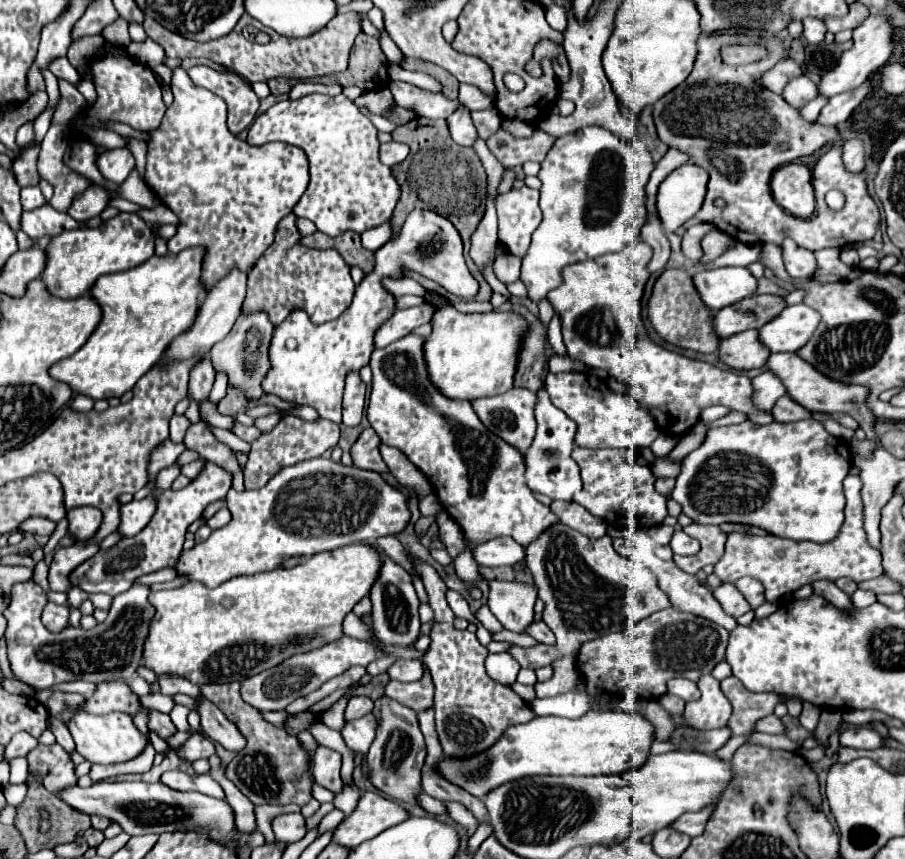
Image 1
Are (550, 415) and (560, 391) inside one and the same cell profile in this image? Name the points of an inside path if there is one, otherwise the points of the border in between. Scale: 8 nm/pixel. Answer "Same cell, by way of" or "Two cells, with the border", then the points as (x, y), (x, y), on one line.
Two cells, with the border (544, 384), (553, 405), (561, 409), (563, 413), (567, 414), (569, 419), (572, 419), (577, 424), (578, 429), (574, 440), (575, 446)

